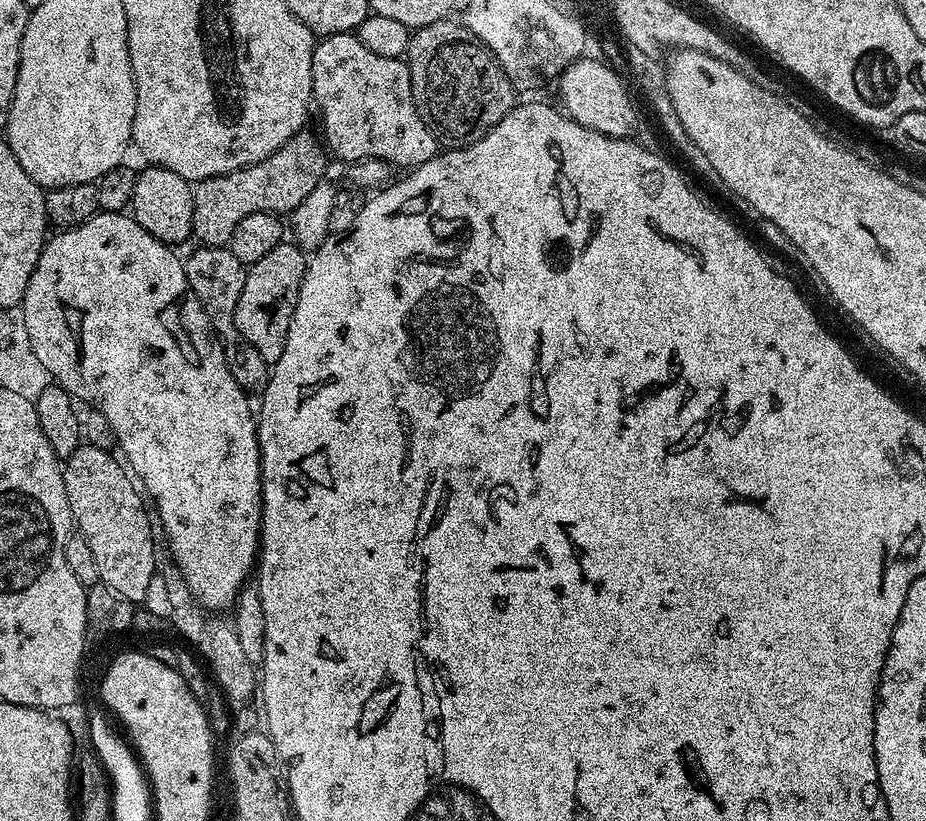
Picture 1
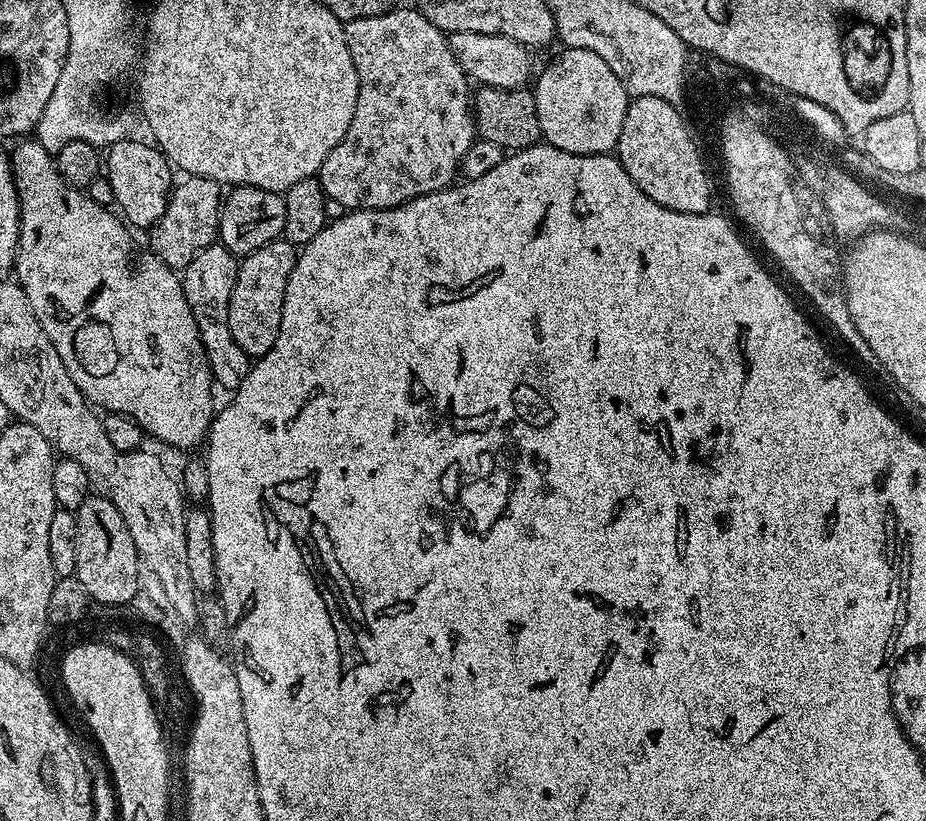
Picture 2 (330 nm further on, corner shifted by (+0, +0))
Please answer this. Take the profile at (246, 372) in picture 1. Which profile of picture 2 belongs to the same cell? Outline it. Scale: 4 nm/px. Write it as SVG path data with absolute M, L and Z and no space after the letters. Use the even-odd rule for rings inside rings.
M217 242L211 244L206 250L199 252L189 264L182 269L182 283L186 302L190 302L190 310L194 314L194 322L198 322L200 338L204 341L206 358L212 371L212 379L229 390L235 390L246 382L248 372L252 368L253 361L234 342L234 334L230 334L228 325L228 307L230 306L230 294L234 294L234 282L238 278L240 269L237 257L230 250Z

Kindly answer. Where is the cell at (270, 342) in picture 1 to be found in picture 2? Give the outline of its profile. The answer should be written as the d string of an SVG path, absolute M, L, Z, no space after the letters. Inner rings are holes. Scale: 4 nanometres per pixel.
M281 238L254 250L239 261L238 278L234 282L234 294L230 294L228 325L234 342L242 346L249 358L265 356L274 346L282 326L282 306L286 298L286 286L296 265L297 249Z

